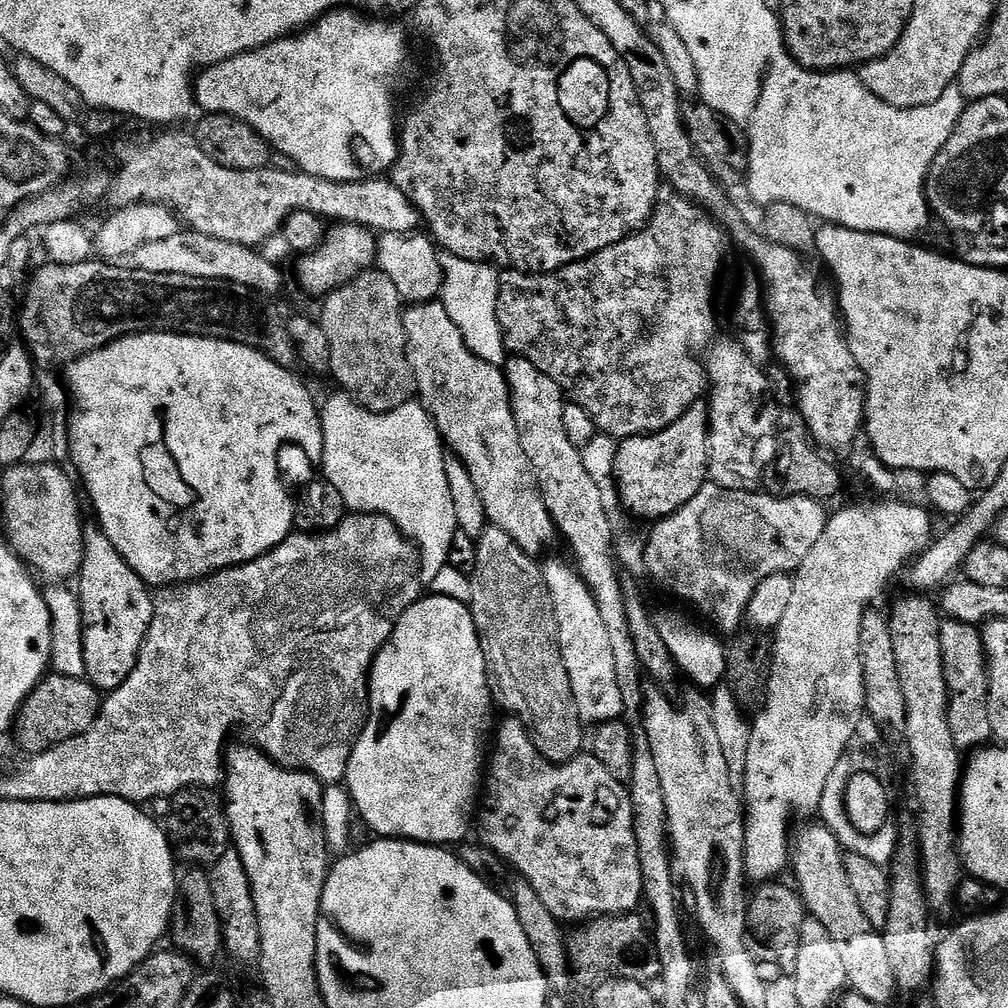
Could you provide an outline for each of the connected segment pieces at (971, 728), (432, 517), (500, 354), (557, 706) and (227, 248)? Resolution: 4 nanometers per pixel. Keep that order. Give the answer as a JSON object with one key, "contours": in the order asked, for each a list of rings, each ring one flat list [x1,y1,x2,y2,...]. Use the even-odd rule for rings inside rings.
{"contours":[[[945,619,940,625,942,666,948,687,948,721,956,747,961,750,979,750,993,739,988,717,988,677,990,661,984,651,981,629,974,624,963,624],[968,748,968,749,967,749]],[[339,394,340,396,332,396,328,401,323,401,320,408,320,425,322,426,322,438,324,439,322,447,322,457,324,456,324,472,323,479,332,483,334,490,338,490,338,494,342,494,345,509,351,510,356,514,375,514,385,516,393,520,400,531,420,549,420,563,422,565,422,575,425,581,432,582,432,579,439,574,443,568,449,567,449,557,453,555,452,539,458,536,456,524,456,514,454,512,454,498,450,496,449,483,446,480,446,466,444,465,444,457,446,455,445,445,442,443,441,434,437,428,437,423,432,419,431,413,423,407,420,402,409,402,398,406,393,412,371,412,363,408,361,404,356,403,351,396,347,394]],[[441,253,439,265,443,270,443,290,440,303,459,328,464,344,477,357,493,366,501,367,508,354,504,346,504,336,497,320,497,300,500,289,500,272,495,265,470,262,456,255]],[[493,526,479,533,475,541,474,567,472,574,472,600,470,607,474,626,486,658,488,684,492,687,492,699,505,708,505,713,522,721,528,727,534,746,552,764,565,764,581,755,586,744,586,725,578,714,574,702,574,690,570,686,570,674,566,674,566,662,562,662,562,646,558,638,558,618,554,614,554,602,544,581,541,565,527,556,506,534]],[[180,230,174,236,158,242,144,243,132,253,117,259,116,266,124,271,152,274,182,274,183,277,202,278,251,288,268,298,278,295,284,286,284,274,257,249,238,243,225,242,191,230]]]}

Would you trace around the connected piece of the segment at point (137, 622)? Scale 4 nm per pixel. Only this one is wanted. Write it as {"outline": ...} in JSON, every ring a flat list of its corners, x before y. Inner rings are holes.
{"outline":[[88,526,84,530,84,563,78,573,80,588,78,599,84,619,84,657,86,658,86,676,100,690,115,690,126,682,140,657,140,647,152,625,156,606,149,585,139,576,118,553,114,542,106,538,99,527]]}

